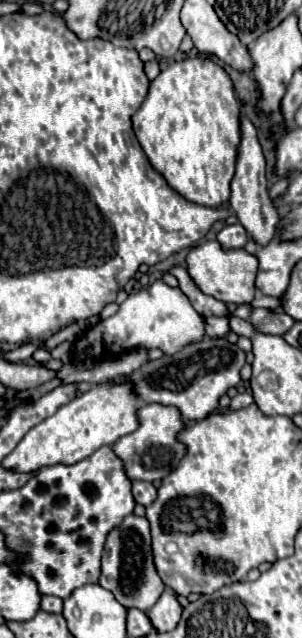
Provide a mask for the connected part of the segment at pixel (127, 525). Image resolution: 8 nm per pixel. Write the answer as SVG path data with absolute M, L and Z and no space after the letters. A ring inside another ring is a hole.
M128 515L124 521L112 529L106 537L104 553L102 553L102 575L98 581L104 589L112 591L114 597L124 607L136 607L148 611L158 597L164 593L164 583L160 581L154 563L152 563L152 549L150 549L150 527L146 517Z

